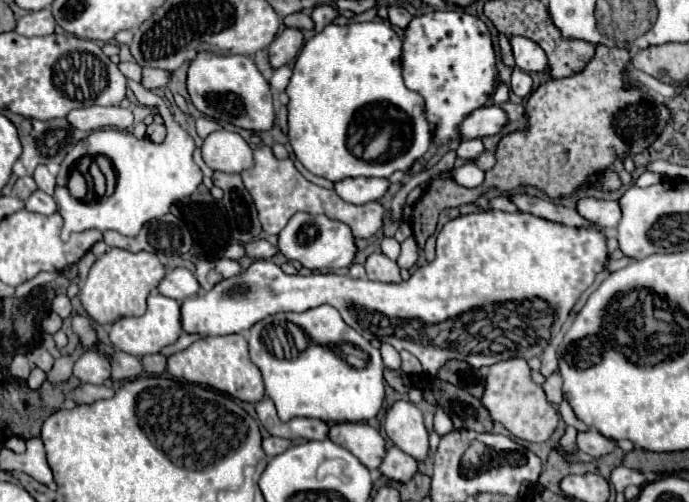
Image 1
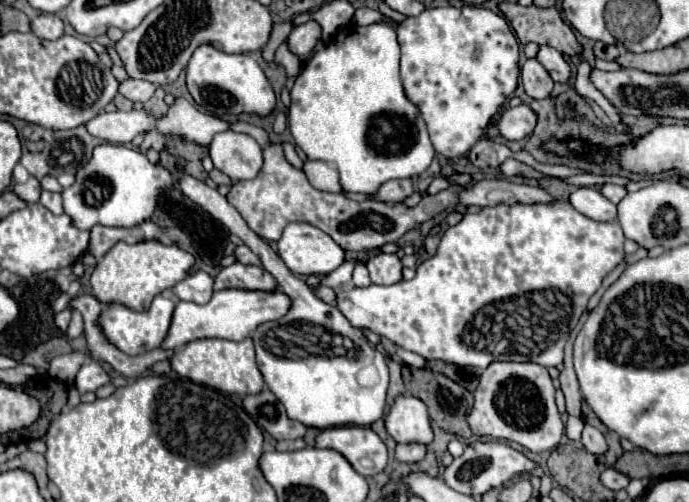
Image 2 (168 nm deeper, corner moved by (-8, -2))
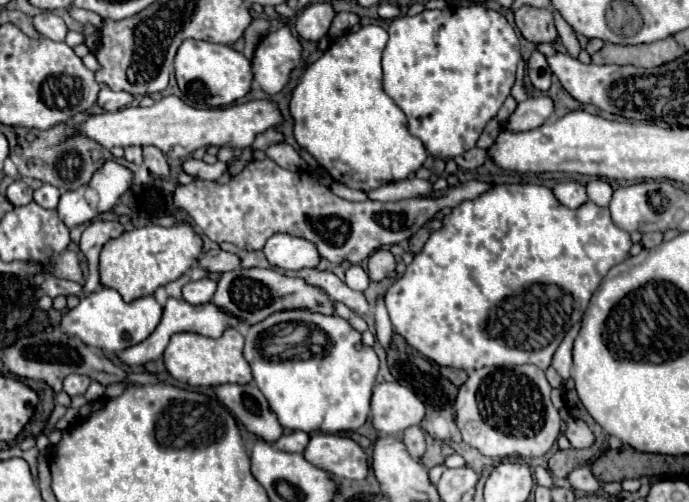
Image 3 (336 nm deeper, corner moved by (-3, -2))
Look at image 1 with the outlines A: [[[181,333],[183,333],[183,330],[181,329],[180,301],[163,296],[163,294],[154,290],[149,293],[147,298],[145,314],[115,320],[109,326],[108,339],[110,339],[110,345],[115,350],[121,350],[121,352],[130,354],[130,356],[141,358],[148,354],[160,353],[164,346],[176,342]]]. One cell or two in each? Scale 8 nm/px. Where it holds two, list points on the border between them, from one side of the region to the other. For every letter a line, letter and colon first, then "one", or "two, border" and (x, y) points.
A: one

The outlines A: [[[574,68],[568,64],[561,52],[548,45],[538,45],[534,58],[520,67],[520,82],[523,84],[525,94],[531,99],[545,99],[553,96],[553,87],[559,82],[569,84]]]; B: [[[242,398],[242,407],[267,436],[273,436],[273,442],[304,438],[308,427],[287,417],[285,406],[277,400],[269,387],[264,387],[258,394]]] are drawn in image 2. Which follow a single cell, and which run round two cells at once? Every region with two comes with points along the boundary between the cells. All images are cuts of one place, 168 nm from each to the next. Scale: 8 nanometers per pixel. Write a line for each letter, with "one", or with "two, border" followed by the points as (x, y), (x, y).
A: two, border (534, 58), (546, 71), (556, 84)
B: one

